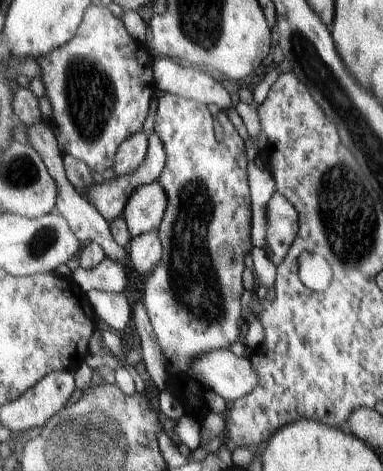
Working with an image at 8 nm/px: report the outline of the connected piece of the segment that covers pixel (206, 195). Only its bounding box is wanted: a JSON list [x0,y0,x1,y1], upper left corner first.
[143,92,253,420]

